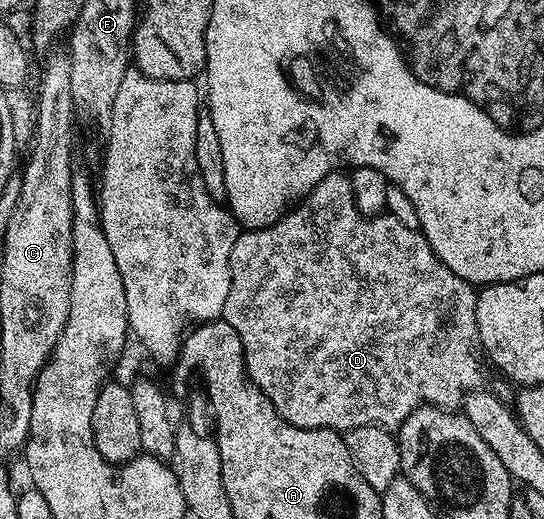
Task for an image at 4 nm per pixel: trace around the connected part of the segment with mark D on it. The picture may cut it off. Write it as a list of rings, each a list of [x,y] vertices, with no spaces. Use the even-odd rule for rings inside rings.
[[[338,171],[319,179],[319,183],[315,183],[315,187],[300,204],[290,209],[275,224],[262,229],[245,229],[238,232],[235,247],[231,247],[231,291],[227,291],[223,319],[231,323],[231,327],[235,327],[235,335],[239,335],[239,343],[243,343],[245,370],[249,372],[249,378],[257,384],[259,391],[263,391],[263,395],[267,395],[277,414],[287,423],[304,429],[353,429],[344,434],[345,446],[348,447],[351,459],[357,464],[363,479],[366,479],[373,490],[382,493],[391,483],[391,479],[401,473],[401,452],[396,436],[377,425],[386,425],[390,431],[396,430],[407,419],[407,415],[411,415],[411,411],[423,404],[456,410],[467,394],[482,384],[482,358],[479,356],[475,319],[477,294],[478,290],[474,286],[459,279],[459,275],[455,275],[455,271],[451,271],[451,267],[447,267],[447,263],[443,263],[439,255],[435,255],[435,251],[420,231],[403,227],[399,219],[388,215],[363,216],[355,203],[348,176]]]

